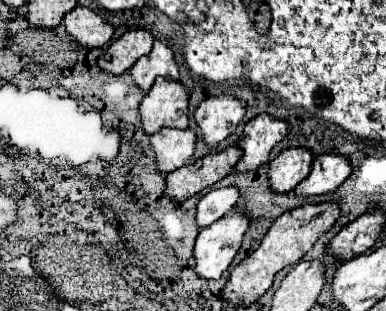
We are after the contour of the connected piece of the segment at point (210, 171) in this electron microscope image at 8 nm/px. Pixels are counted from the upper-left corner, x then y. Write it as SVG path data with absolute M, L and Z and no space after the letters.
M231 146L219 154L207 154L189 166L181 166L179 170L173 170L165 176L165 194L175 202L183 202L231 174L239 158L241 150Z

